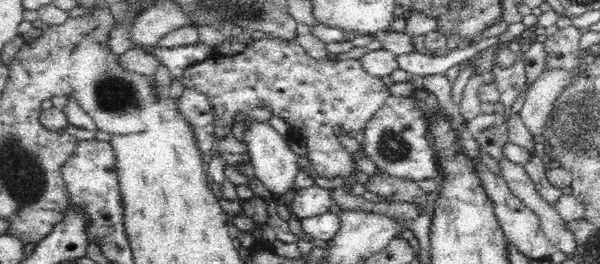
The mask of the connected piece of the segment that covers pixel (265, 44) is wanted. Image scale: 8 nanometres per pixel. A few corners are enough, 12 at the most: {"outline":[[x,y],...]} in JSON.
{"outline":[[265,36],[182,74],[213,135],[258,106],[307,146],[315,176],[355,167],[355,137],[391,95],[360,60]]}

